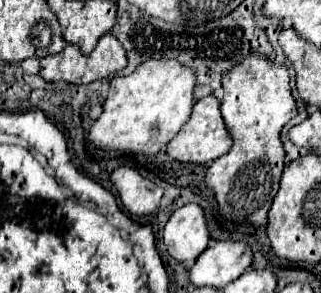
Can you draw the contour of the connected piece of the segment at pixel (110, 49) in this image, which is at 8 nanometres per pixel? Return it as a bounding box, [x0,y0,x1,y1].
[39,33,127,85]

